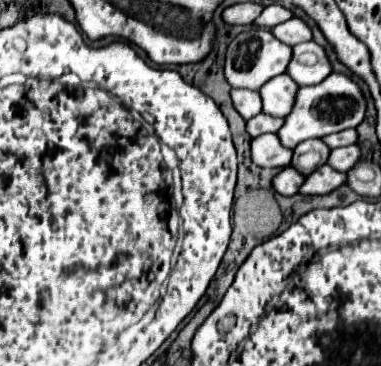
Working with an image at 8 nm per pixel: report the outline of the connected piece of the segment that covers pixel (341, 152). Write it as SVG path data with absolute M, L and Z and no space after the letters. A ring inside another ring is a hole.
M354 144L354 146L344 146L344 148L332 150L328 164L340 172L348 172L360 162L360 158L362 158L362 150L358 144Z

